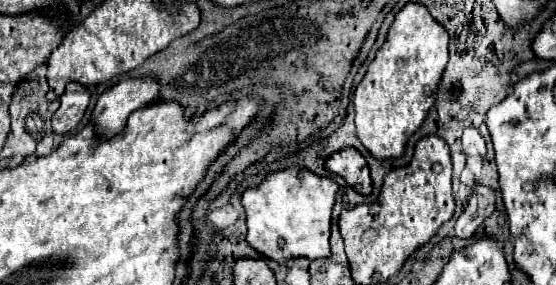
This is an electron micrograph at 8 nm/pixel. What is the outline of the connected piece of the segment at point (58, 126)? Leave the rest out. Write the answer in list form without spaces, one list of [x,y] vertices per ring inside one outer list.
[[[69,82],[59,102],[59,110],[53,114],[53,130],[57,134],[65,134],[81,122],[89,104],[89,90],[77,82]]]

